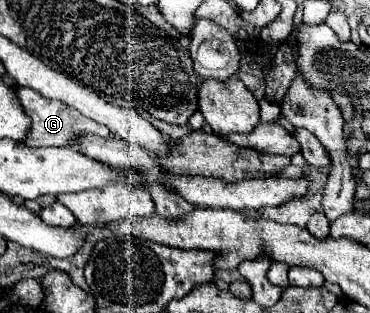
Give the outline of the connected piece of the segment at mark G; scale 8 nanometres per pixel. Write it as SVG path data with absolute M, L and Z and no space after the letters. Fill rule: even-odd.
M16 87L16 95L18 95L18 99L20 99L24 111L26 111L26 113L30 115L30 119L32 119L30 133L28 133L28 137L26 137L26 141L24 141L24 143L30 145L30 147L48 147L48 145L58 145L58 147L60 147L60 145L70 145L72 139L76 139L76 137L82 135L82 133L94 133L94 135L98 135L98 137L108 137L108 135L110 135L110 131L108 131L104 125L100 125L100 123L96 123L96 121L84 117L82 113L76 113L76 109L72 109L72 107L68 107L68 105L64 105L64 103L46 99L46 97L42 97L40 93L36 93L36 91L32 91L32 89Z

